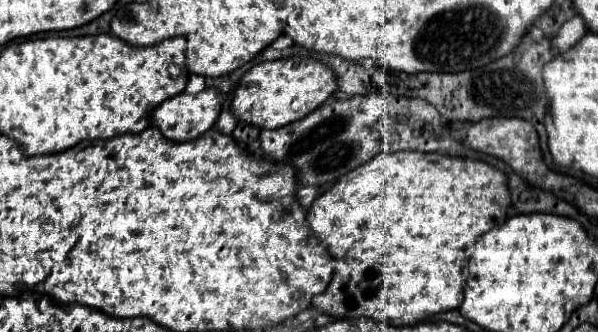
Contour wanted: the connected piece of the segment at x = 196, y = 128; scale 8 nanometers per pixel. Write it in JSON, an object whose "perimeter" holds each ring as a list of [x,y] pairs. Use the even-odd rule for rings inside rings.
{"perimeter":[[[206,88],[200,94],[178,94],[172,96],[170,100],[164,100],[162,106],[158,106],[152,114],[152,126],[160,128],[162,136],[168,140],[176,140],[176,142],[186,142],[186,140],[194,140],[198,138],[202,132],[210,130],[222,110],[222,102],[220,102],[220,92],[214,88]]]}

